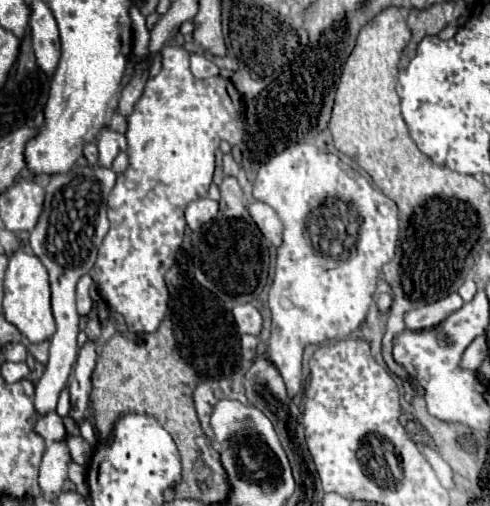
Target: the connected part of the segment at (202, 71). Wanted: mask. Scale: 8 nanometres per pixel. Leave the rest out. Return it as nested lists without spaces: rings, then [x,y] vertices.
[[[191,54],[191,72],[197,78],[211,78],[219,74],[219,68],[201,54]]]

